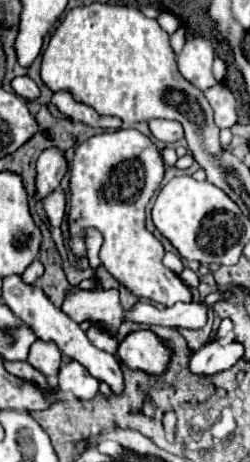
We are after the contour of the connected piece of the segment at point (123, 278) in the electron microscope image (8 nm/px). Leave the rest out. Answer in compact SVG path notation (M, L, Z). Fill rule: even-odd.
M117 130L103 132L87 142L83 142L71 160L71 212L69 212L69 230L71 230L71 248L77 254L85 252L83 228L93 226L103 234L103 246L99 252L105 268L127 288L133 290L135 296L145 296L163 306L173 306L175 302L191 302L189 288L181 282L181 278L163 266L163 244L147 230L145 226L145 206L155 194L163 180L163 160L157 144L143 136L137 130Z

